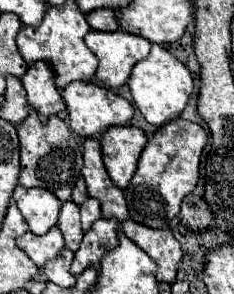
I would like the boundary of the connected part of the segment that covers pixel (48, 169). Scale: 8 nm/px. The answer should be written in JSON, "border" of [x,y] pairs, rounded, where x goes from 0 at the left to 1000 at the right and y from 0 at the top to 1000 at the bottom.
{"border":[[[128,378],[128,391],[68,439],[85,473],[85,629],[179,636],[222,650],[256,684],[291,684],[350,582],[350,500],[333,500],[291,425],[256,398],[214,398],[188,425],[171,418],[162,384]]]}

